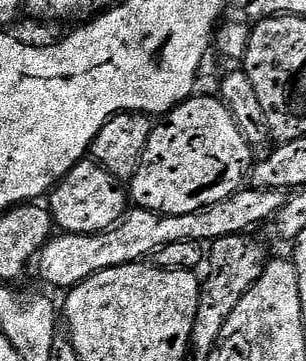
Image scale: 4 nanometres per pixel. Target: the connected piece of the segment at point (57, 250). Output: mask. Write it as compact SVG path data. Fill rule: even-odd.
M245 186L240 192L231 194L231 198L223 198L223 202L207 206L195 214L164 216L146 208L134 207L126 211L123 219L114 228L109 228L105 232L82 236L54 235L36 257L35 268L41 271L41 276L47 283L68 290L103 270L144 261L163 246L171 246L171 242L188 240L212 242L219 238L248 233L256 224L261 224L264 220L272 221L286 201L284 191Z

